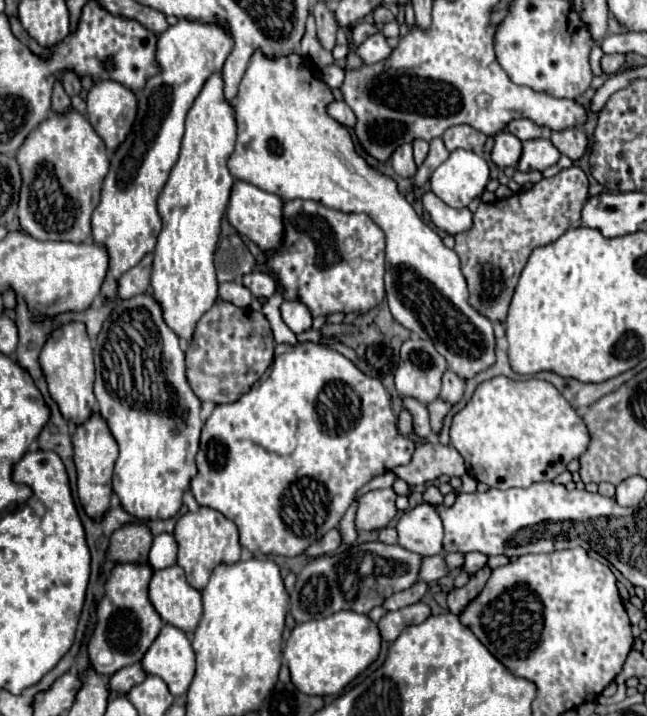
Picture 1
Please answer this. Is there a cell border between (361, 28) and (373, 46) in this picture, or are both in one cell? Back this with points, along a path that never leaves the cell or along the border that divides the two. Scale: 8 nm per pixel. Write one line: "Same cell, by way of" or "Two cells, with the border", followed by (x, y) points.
Two cells, with the border (352, 26), (353, 42), (364, 42), (368, 37), (374, 36), (376, 33), (381, 32)

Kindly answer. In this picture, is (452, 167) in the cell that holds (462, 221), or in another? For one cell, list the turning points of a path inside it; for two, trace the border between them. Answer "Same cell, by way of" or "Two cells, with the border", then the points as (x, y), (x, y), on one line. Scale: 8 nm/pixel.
Two cells, with the border (431, 190), (434, 192), (434, 195), (437, 195), (450, 207), (462, 208), (469, 206)

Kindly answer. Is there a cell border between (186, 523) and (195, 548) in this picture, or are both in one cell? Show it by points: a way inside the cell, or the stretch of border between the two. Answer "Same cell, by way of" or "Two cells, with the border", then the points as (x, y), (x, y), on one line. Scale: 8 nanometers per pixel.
Same cell, by way of (197, 537)

